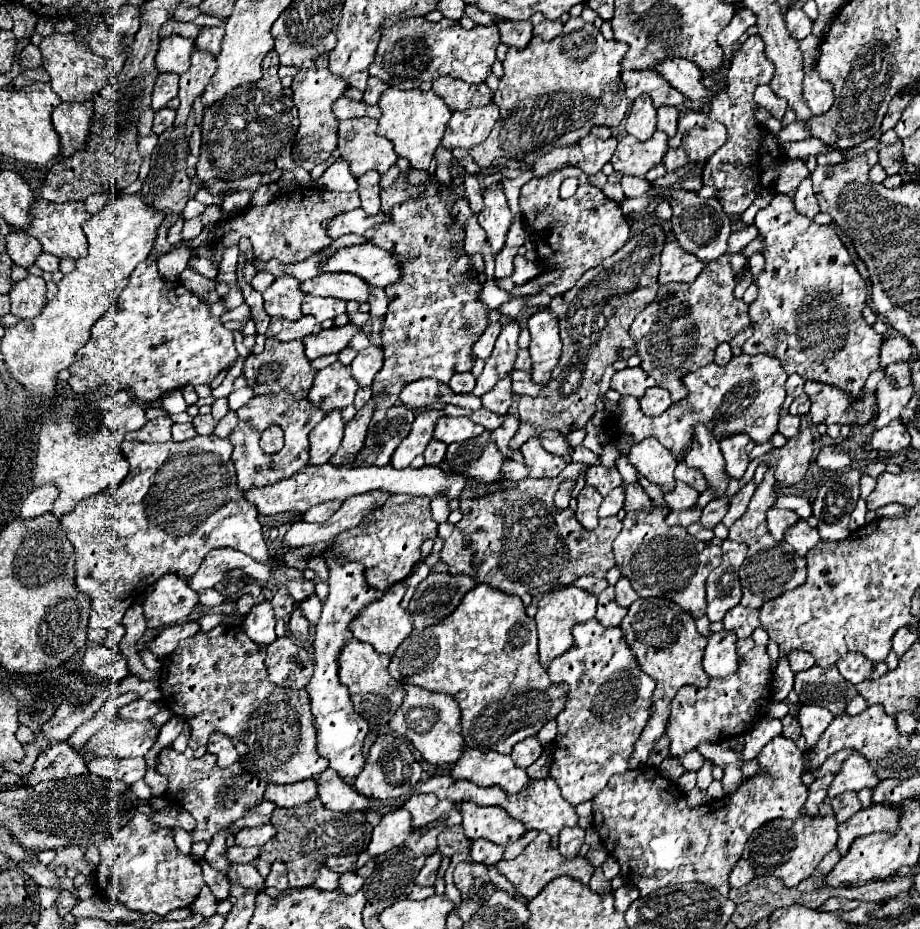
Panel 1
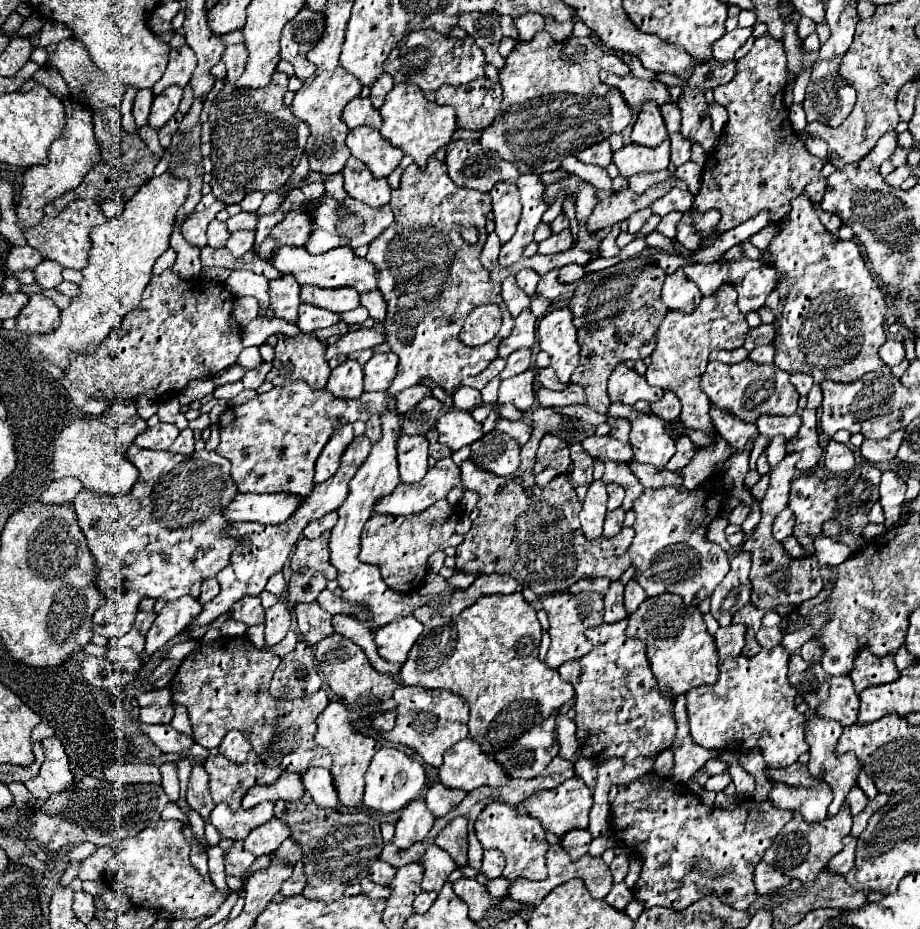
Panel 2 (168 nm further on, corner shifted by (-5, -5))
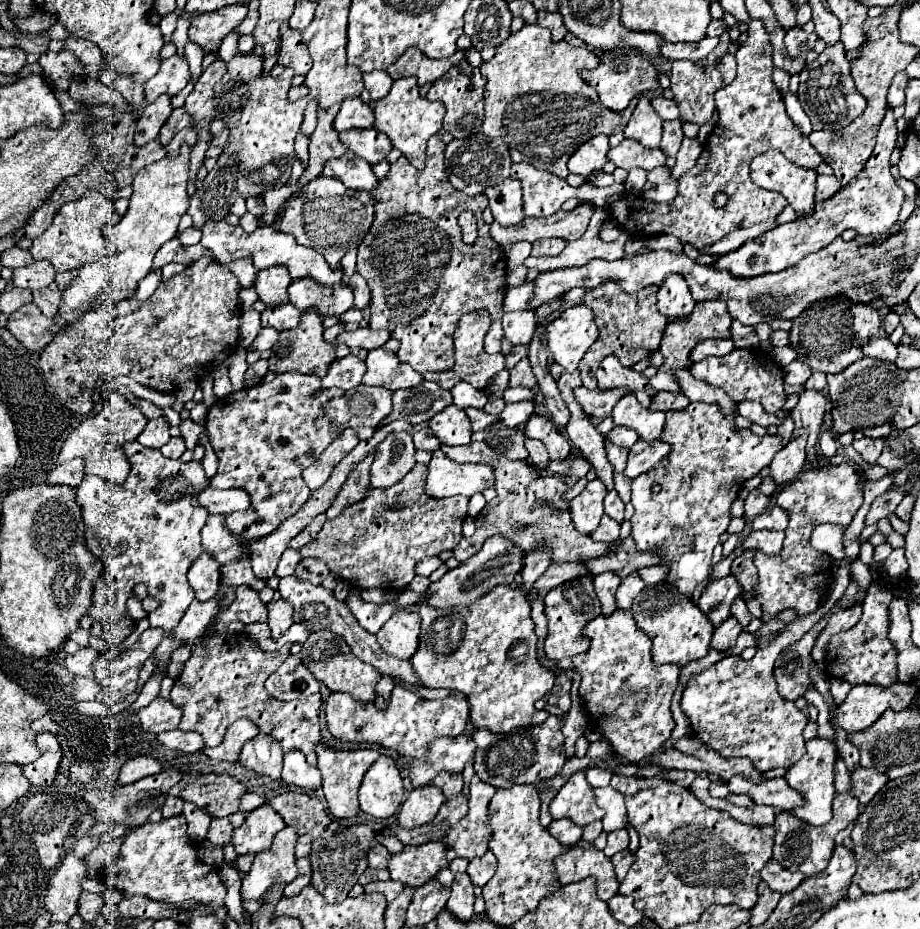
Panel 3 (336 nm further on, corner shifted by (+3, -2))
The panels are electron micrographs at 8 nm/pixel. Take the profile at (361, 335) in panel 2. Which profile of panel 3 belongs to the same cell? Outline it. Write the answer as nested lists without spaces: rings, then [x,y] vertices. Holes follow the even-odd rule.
[[[360,326],[360,328],[356,328],[354,332],[348,334],[348,338],[346,338],[344,344],[350,346],[350,348],[372,350],[372,348],[380,348],[388,338],[390,338],[388,330],[376,332],[376,330],[372,330],[370,326]]]

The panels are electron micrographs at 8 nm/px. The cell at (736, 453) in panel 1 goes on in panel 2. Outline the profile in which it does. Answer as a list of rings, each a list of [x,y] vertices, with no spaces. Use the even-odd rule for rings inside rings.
[[[710,405],[710,413],[712,413],[712,423],[716,425],[716,431],[732,447],[742,449],[748,443],[748,439],[756,439],[758,429],[754,423],[738,421],[738,417],[732,417],[732,413],[724,409],[716,409],[714,405]]]

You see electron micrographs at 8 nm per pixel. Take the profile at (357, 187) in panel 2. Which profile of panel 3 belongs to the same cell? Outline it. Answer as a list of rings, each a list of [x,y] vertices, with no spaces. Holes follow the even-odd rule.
[[[346,152],[342,158],[328,160],[322,170],[322,176],[336,178],[346,188],[352,188],[352,190],[372,192],[378,188],[378,178],[372,172],[372,166],[362,158],[358,158],[354,152]]]

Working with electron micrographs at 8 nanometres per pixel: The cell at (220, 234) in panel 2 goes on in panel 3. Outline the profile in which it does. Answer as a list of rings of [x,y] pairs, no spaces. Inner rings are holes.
[[[206,222],[204,228],[202,228],[202,240],[200,244],[204,248],[208,248],[214,256],[216,262],[232,262],[232,260],[238,260],[238,258],[246,258],[252,254],[252,260],[254,260],[254,266],[258,270],[262,268],[268,268],[268,266],[276,266],[276,264],[284,264],[288,266],[290,270],[290,276],[296,280],[296,278],[312,278],[324,286],[344,286],[344,270],[342,266],[328,266],[328,262],[322,258],[322,254],[316,254],[312,248],[306,248],[306,246],[300,246],[296,244],[296,240],[290,236],[290,234],[284,234],[284,232],[276,232],[272,230],[270,226],[264,226],[264,228],[258,228],[256,232],[252,234],[244,234],[240,226],[230,226],[226,222]]]

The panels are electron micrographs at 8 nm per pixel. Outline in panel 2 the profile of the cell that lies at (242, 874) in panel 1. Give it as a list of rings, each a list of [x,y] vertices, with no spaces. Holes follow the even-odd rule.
[[[234,841],[234,845],[224,851],[224,863],[226,863],[226,875],[242,877],[254,863],[254,855],[244,851],[242,841]]]

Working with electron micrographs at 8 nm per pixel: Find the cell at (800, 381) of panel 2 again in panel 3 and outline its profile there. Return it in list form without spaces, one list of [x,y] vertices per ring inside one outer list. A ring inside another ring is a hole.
[[[790,362],[786,368],[784,368],[784,384],[788,386],[796,386],[796,384],[804,384],[808,380],[812,372],[808,370],[808,366],[804,366],[804,362]]]

